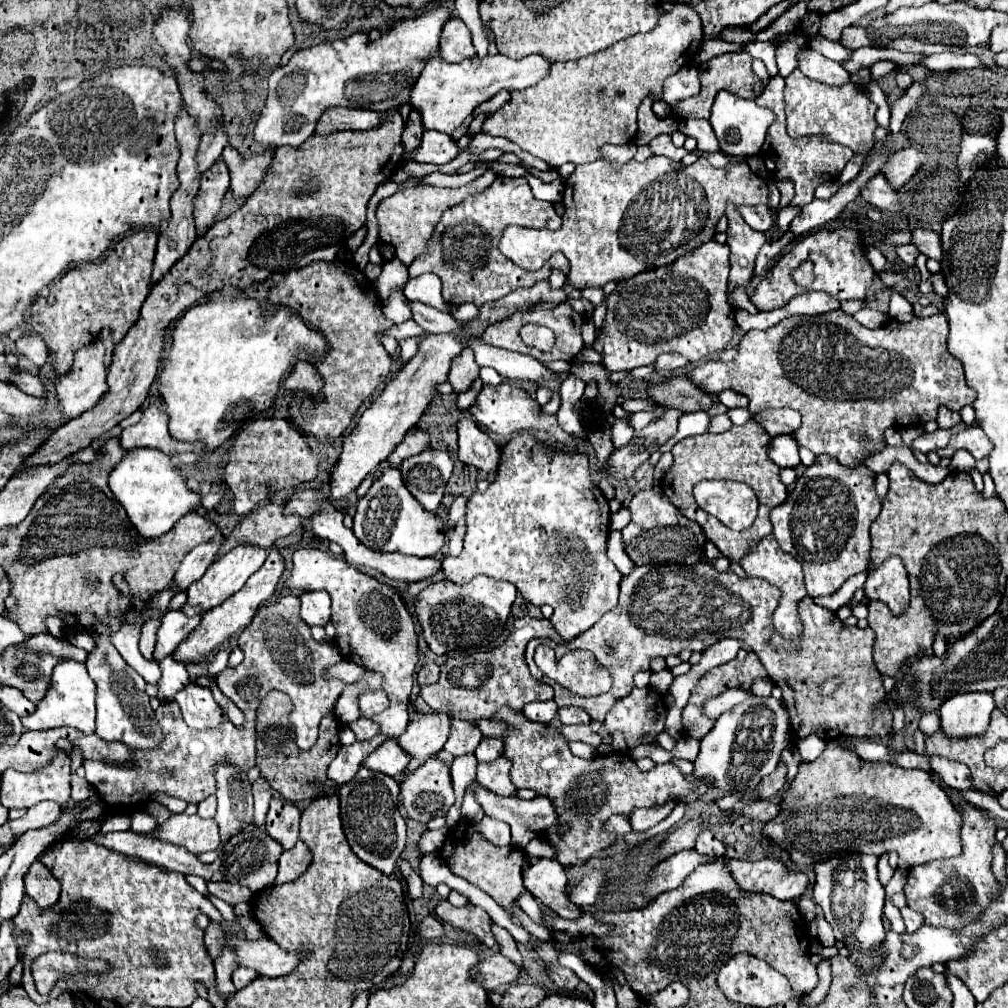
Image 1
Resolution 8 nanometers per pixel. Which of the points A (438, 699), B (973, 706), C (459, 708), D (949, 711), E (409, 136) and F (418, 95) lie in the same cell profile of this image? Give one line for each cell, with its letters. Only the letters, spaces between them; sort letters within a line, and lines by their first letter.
A C
B D
E
F

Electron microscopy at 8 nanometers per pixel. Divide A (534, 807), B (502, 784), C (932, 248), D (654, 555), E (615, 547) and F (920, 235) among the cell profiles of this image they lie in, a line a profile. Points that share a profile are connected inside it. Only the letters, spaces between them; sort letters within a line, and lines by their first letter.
A
B
C F
D
E

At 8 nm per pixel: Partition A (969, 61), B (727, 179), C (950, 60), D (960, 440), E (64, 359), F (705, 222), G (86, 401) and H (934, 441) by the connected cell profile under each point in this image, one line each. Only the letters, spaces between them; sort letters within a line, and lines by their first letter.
A C
B F
D
E
G
H

